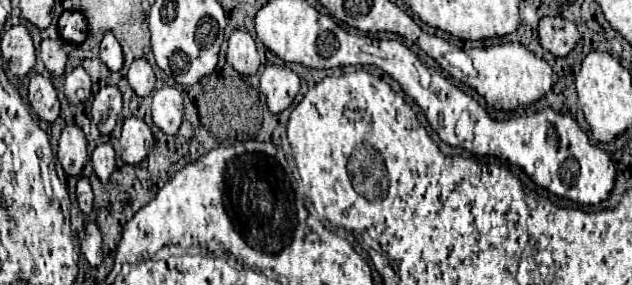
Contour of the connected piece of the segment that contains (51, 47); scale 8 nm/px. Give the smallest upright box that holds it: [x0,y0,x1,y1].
[40,39,68,77]

